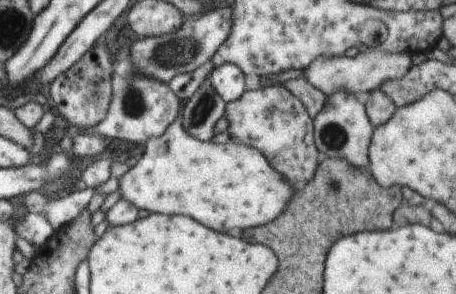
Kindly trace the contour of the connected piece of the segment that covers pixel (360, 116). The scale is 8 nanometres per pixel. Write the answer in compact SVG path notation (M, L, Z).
M336 92L313 119L314 141L324 159L345 160L354 168L369 167L369 145L374 127L365 110L363 96Z

